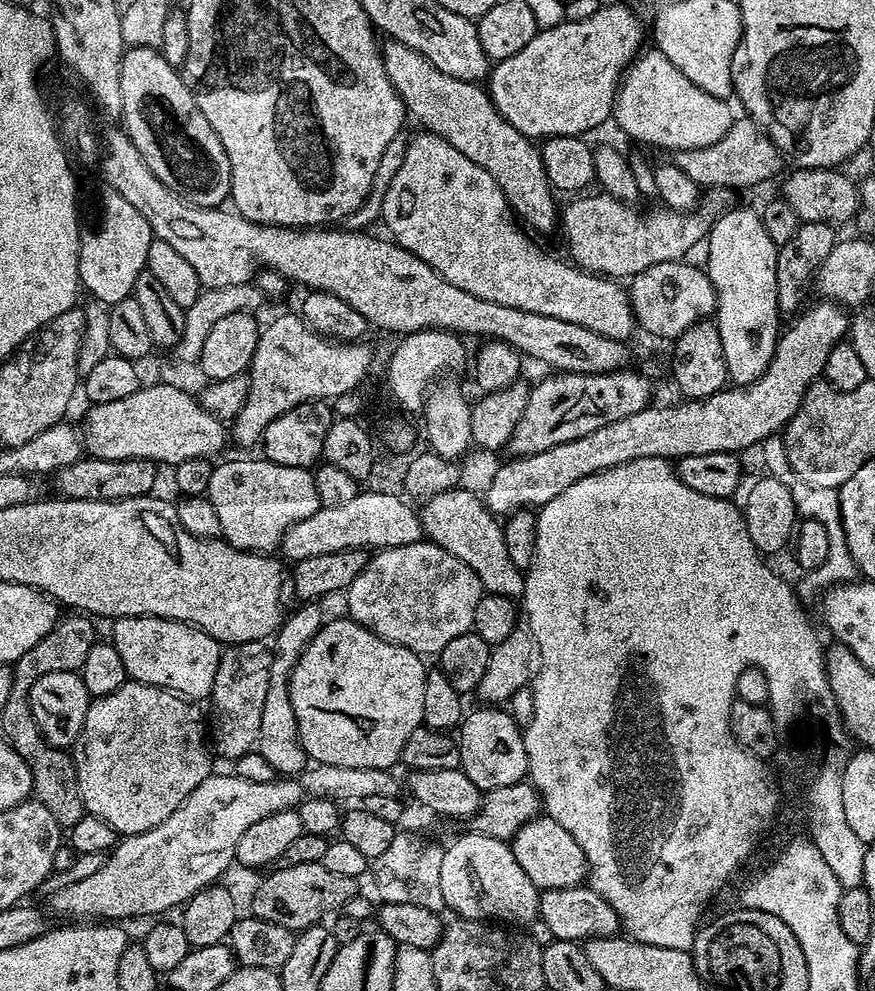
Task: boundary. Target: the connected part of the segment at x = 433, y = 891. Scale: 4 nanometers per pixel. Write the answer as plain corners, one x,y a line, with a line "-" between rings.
398,832
394,841
390,842
389,849
373,860
370,866
370,876
374,878
374,886
379,896
377,899
383,903
411,902
425,906
432,912
441,913
445,909
441,880
443,857
441,845
421,842
412,834

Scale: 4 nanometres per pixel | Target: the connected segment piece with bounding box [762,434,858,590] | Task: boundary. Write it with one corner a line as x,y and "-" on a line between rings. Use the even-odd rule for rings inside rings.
783,435
767,436
762,441
763,448
764,464
768,467
765,468
767,475
778,478
778,482
782,482
782,486
786,486
786,490
790,490
790,498
794,498
796,511
803,519
820,522
826,528
826,534
830,536
830,554
826,554
826,562
822,562
822,566
818,566
814,571
807,573
806,579
808,579
809,586
820,588
819,590
827,590
837,584
846,584
855,581
858,573
854,558
850,558
850,550
846,546
844,524
840,520
839,491
835,488
810,486
806,482
802,482
802,478
798,478
798,474
794,474
794,470
786,458

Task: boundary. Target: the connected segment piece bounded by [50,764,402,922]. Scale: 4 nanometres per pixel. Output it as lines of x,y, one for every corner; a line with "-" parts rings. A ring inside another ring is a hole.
316,764
315,766
308,766
305,767
304,771
300,773
298,778
277,778
274,780
271,780
270,782
246,782
246,778
242,778
241,776
237,776
235,774
229,774
229,776
219,776
219,774
213,774
211,776
208,776
205,778
205,780
202,782
202,786
198,786
198,790
194,790
190,794
190,798
186,798
186,802
182,802
182,806
178,806
178,810
174,810
174,814
170,814
170,818
166,818
166,822
162,822
158,826
154,826
150,830
146,830
145,832
139,832
138,834
134,834
133,836
125,836
123,839
119,841
105,855
104,861
102,862
102,867
100,867
99,870
93,875
87,876
86,879
82,882
74,882
70,886
64,886
62,890
58,890
52,897
50,898
50,904
52,904
52,908
54,911
57,912
60,916
84,916
80,918
95,918
97,921
100,922
125,922
124,920
128,920
131,918
131,916
156,916
159,914
159,912
168,912
171,910
171,908
179,909
181,906
188,903
189,898
195,894
198,890
202,890
203,888
208,887
209,884
217,883
221,878
220,875
223,874
224,871
227,870
228,867
233,867
235,858
236,858
236,847
238,846
238,842
242,839
242,834
246,834
246,830
250,830
250,826
254,826
254,822
262,822
262,818
266,818
270,814
278,814
279,812
290,812
296,809
299,809
300,805
304,803
305,799
309,796
324,796
327,798
327,800
334,800
337,802
345,802
344,800
356,800
352,802
363,802
366,798
390,798
391,796
400,796
402,792
402,784
400,781
400,784
398,781
395,780
394,777
392,777
393,773
389,771
389,769
386,768
355,768
354,766
330,766
329,764

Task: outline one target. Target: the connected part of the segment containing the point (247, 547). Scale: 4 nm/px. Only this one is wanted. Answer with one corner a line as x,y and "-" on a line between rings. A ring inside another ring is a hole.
263,458
217,463
210,474
206,498
218,514
220,536
243,552
261,554
275,553
286,530
290,530
294,522
310,518
310,514
321,507
309,469
278,466

